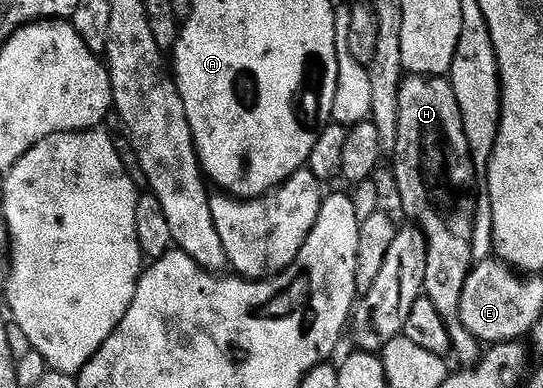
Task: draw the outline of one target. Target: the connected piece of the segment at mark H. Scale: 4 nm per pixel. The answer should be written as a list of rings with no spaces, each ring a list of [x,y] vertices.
[[[409,75],[402,78],[401,92],[399,93],[399,133],[397,134],[397,150],[395,152],[397,158],[397,195],[401,198],[401,207],[410,215],[412,222],[420,227],[422,233],[425,235],[425,240],[429,246],[429,253],[427,257],[427,277],[425,278],[424,294],[431,301],[431,305],[435,305],[435,309],[439,309],[439,315],[447,325],[448,333],[451,336],[453,345],[452,354],[457,355],[457,359],[461,362],[462,368],[468,369],[476,366],[480,362],[483,354],[483,347],[480,341],[463,327],[460,321],[460,301],[463,295],[464,283],[468,279],[468,275],[473,271],[475,260],[473,258],[473,234],[475,233],[475,217],[477,216],[477,196],[479,188],[477,188],[477,171],[479,171],[478,164],[473,161],[473,151],[469,148],[469,133],[467,124],[461,110],[459,109],[459,101],[455,97],[455,89],[452,82],[448,78],[438,77],[436,75]]]

